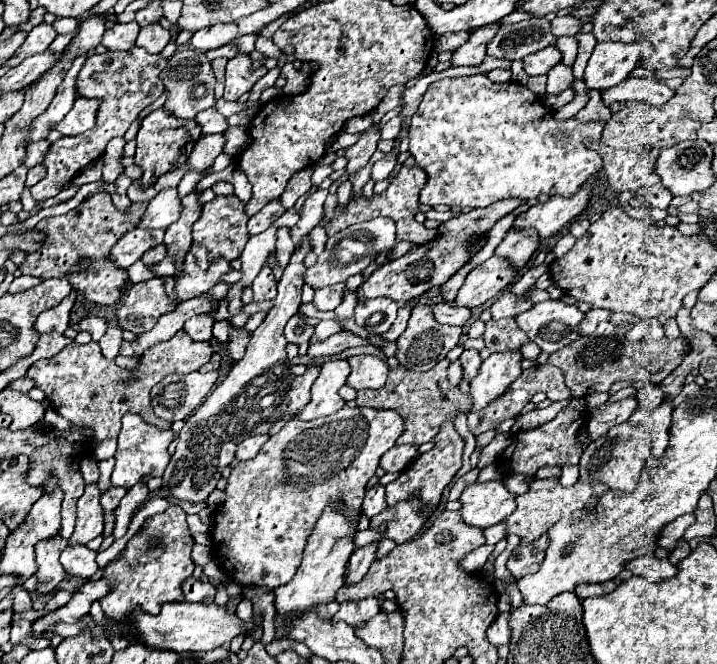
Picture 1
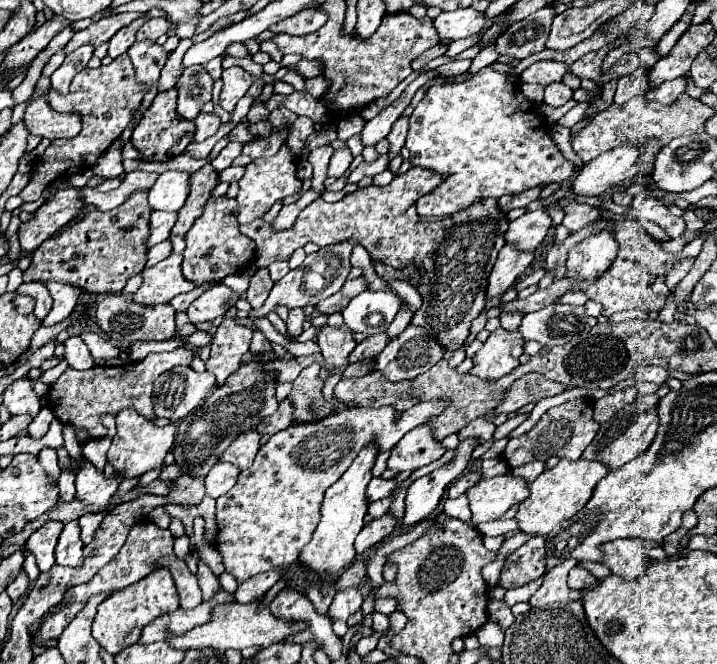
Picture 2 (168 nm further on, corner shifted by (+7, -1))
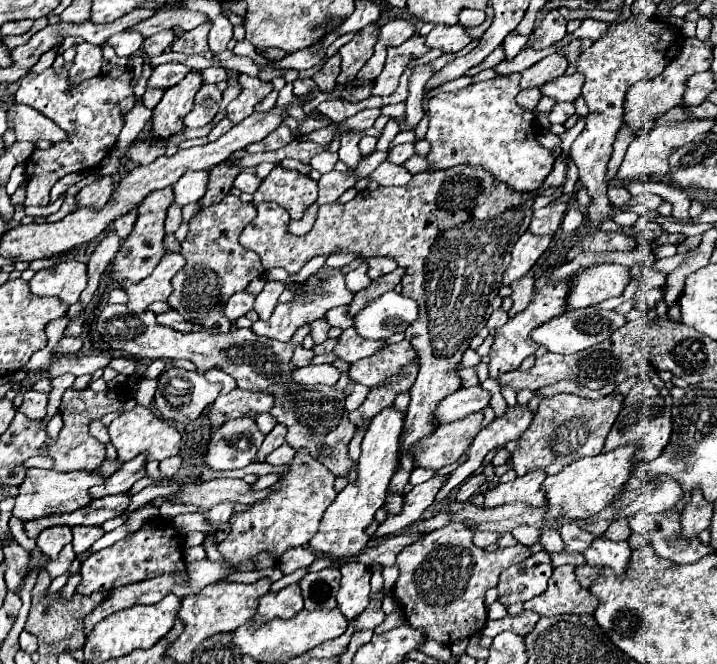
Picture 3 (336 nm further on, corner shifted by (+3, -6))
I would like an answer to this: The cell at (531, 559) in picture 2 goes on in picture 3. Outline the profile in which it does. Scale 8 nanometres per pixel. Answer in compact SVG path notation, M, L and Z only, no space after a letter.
M540 551L528 557L524 563L516 563L500 573L498 595L500 603L524 603L546 591L546 583L552 575L550 557L546 551Z

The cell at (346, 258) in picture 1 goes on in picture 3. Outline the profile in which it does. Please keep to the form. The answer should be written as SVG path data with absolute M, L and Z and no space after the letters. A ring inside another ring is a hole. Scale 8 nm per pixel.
M326 266L322 271L310 276L306 280L306 287L304 288L306 293L304 295L294 296L294 303L292 305L276 305L272 317L268 321L256 321L252 325L252 331L256 335L262 335L262 337L268 337L268 339L276 339L276 341L290 341L292 335L296 333L298 327L302 325L310 325L314 323L316 319L324 317L324 313L332 307L338 307L338 305L348 305L352 301L352 293L346 289L344 285L344 275L342 268L333 268ZM319 278L319 279L317 279ZM310 282L310 284L308 284ZM322 283L323 286L320 286Z

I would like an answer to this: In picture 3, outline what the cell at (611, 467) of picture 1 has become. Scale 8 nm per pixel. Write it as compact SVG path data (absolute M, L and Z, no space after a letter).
M658 395L658 397L624 407L620 411L616 423L612 425L610 435L606 437L604 451L612 451L612 449L616 449L624 443L630 443L630 441L642 441L642 449L636 453L636 461L656 459L664 451L664 447L668 445L670 435L672 435L672 413L670 411L672 411L672 397L670 395L666 395L666 397Z

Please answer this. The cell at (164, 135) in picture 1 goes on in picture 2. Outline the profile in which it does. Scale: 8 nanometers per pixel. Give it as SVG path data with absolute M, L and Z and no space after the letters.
M176 88L158 94L152 106L144 112L140 124L132 130L132 144L138 154L148 162L166 162L184 152L184 148L194 140L194 122L184 120L176 114Z

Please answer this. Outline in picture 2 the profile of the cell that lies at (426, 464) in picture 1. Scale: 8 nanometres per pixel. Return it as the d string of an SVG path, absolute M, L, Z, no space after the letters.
M476 418L474 422L470 422L468 426L464 426L458 432L460 440L468 440L468 438L480 438L480 440L490 440L494 434L496 426L492 422L484 422L484 418Z

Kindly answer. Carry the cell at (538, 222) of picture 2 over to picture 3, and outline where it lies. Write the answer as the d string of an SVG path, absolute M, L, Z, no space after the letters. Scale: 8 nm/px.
M556 203L556 205L548 205L544 209L534 211L532 223L530 223L530 231L536 235L554 235L556 229L562 223L562 217L568 209L568 203Z

